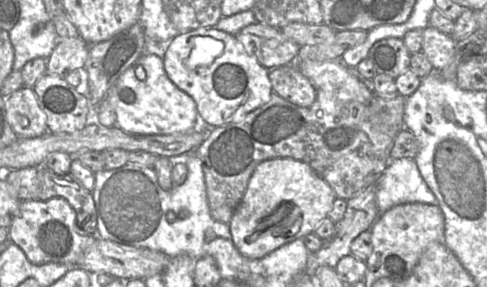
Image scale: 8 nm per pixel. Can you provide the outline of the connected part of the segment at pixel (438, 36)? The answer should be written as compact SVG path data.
M427 26L423 30L422 50L434 71L446 67L452 60L455 53L456 41L450 36L439 30Z

